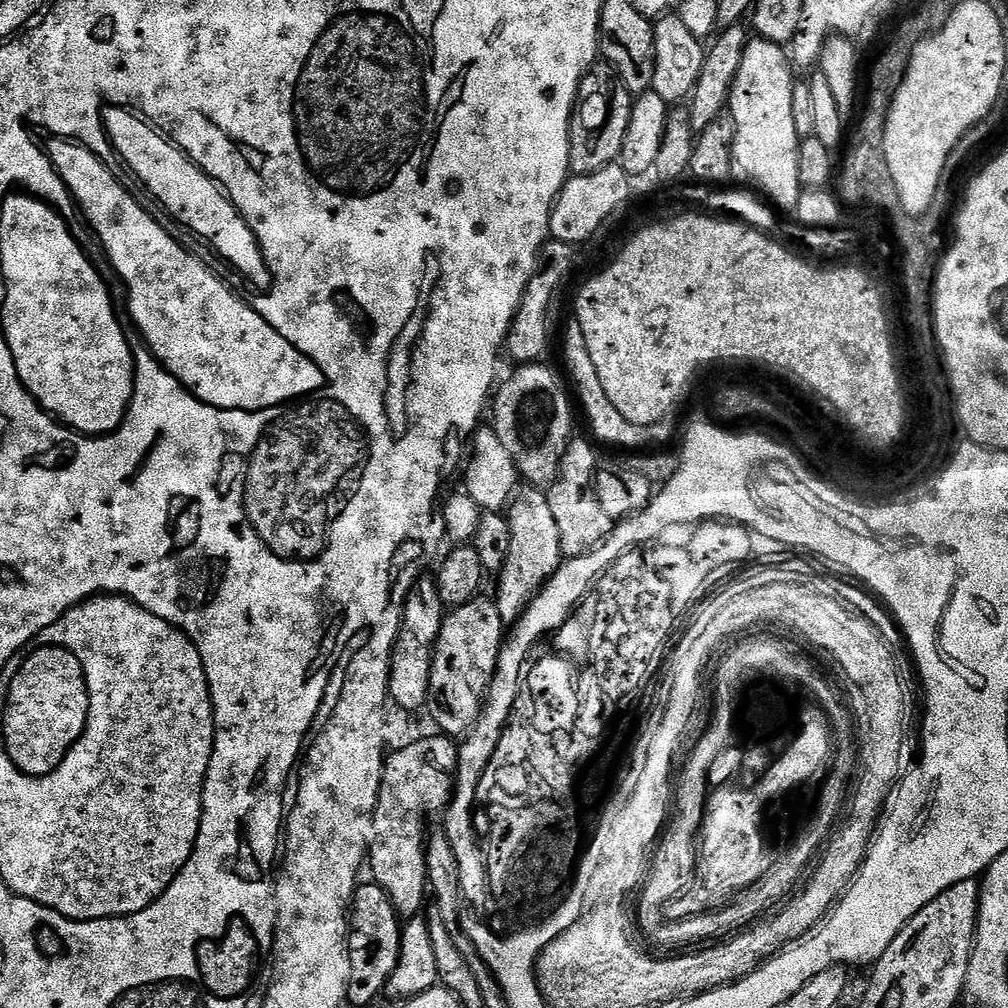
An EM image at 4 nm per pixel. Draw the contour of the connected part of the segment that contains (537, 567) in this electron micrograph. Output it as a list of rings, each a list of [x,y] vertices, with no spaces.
[[[536,486],[521,487],[513,495],[506,515],[510,526],[510,554],[506,554],[504,568],[498,573],[500,586],[494,599],[499,617],[506,626],[511,626],[523,615],[533,597],[539,595],[545,582],[560,569],[565,554],[558,538],[554,513],[550,511],[547,491]]]

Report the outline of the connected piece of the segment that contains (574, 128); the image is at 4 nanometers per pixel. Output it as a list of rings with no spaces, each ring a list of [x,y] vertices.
[[[597,63],[590,75],[580,85],[580,94],[572,113],[570,126],[570,162],[571,175],[585,176],[602,170],[607,164],[619,161],[620,151],[626,138],[626,130],[630,126],[630,114],[634,103],[633,93],[625,84],[613,82],[613,73],[609,65]]]

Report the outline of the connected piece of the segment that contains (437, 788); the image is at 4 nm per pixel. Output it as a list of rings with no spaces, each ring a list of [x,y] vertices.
[[[435,735],[425,740],[413,739],[405,749],[389,751],[385,755],[378,802],[372,815],[366,864],[369,869],[372,867],[371,879],[386,890],[401,918],[421,915],[430,892],[424,815],[431,808],[446,809],[452,799],[458,744],[451,736]]]

